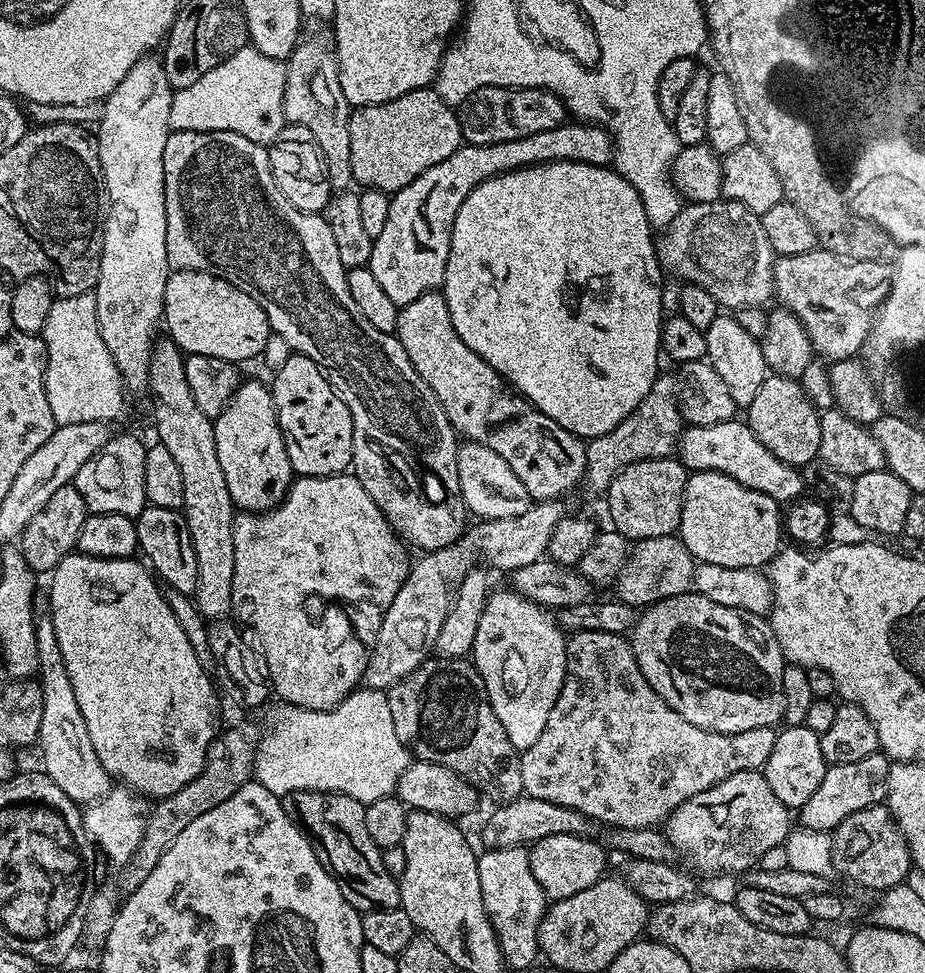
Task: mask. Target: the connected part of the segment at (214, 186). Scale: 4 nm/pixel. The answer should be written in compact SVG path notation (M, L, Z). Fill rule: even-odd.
M169 131L162 166L164 167L164 189L166 190L166 258L169 269L178 272L205 272L230 282L230 286L238 286L238 290L250 294L250 298L254 298L254 302L258 302L258 306L262 306L268 319L268 327L275 335L286 338L289 346L299 355L310 358L318 367L324 369L328 381L332 383L332 388L340 395L342 402L346 402L346 406L350 410L352 419L351 471L358 478L358 482L362 482L362 486L366 486L366 494L370 494L370 498L374 498L374 502L380 507L389 524L411 547L413 544L414 547L420 548L421 553L433 552L442 550L460 539L462 529L465 527L466 509L458 486L458 454L456 453L458 433L452 429L450 418L446 418L446 410L441 406L436 392L430 390L430 386L414 370L406 350L402 350L400 339L393 333L378 330L378 326L370 326L370 322L366 322L362 310L358 310L358 306L354 306L354 298L350 298L348 274L342 266L342 258L338 258L338 245L334 243L334 233L330 231L327 219L315 212L299 212L294 206L290 206L290 202L286 202L282 190L278 190L278 186L274 182L267 147L250 142L250 138L242 138L242 134L237 132Z

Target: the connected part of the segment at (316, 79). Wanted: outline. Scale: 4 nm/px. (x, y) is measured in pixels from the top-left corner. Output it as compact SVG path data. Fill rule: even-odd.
M316 26L313 32L305 31L301 35L296 48L286 61L286 94L284 95L284 118L289 124L306 126L310 134L314 134L314 142L322 150L326 162L328 181L334 192L347 191L353 185L353 167L350 166L350 118L353 109L346 94L342 94L342 82L338 74L338 58L336 57L336 34L331 27Z

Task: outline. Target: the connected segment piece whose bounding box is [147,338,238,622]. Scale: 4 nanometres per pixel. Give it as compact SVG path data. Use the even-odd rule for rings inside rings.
M170 338L157 339L150 354L147 395L152 396L152 420L156 423L155 439L170 454L182 474L186 498L182 515L194 542L198 558L198 582L194 599L196 608L209 621L216 622L232 612L234 594L234 518L238 515L218 463L214 442L213 417L202 414L194 403L194 394L186 383L185 353Z

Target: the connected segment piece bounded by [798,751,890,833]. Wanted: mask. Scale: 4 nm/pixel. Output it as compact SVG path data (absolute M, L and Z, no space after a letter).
M879 751L870 754L870 758L862 758L862 762L850 762L847 766L831 765L810 802L798 809L799 823L810 830L831 833L843 820L850 818L850 814L858 814L858 810L866 810L875 804L884 804L888 795L886 778L889 763L888 757Z

